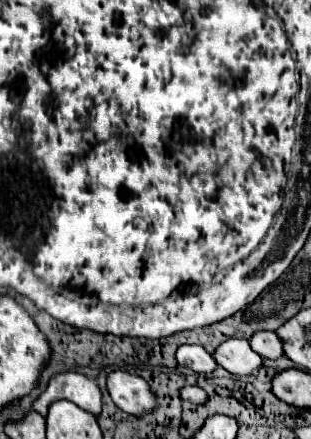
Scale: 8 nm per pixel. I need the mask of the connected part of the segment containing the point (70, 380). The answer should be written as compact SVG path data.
M59 373L49 381L47 391L35 401L33 409L37 413L41 413L43 417L49 411L49 405L55 401L73 401L77 407L81 407L83 411L99 417L101 415L101 389L97 385L97 381L87 379L85 375L79 373Z

